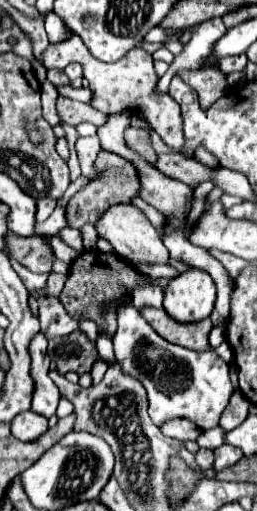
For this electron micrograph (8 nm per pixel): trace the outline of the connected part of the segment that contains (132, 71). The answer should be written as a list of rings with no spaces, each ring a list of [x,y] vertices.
[[[71,35],[71,39],[49,45],[49,49],[43,55],[43,65],[47,69],[53,67],[67,67],[69,63],[79,63],[83,67],[83,77],[89,81],[89,87],[95,95],[93,99],[93,107],[99,109],[105,115],[129,109],[129,111],[145,111],[151,127],[163,137],[163,141],[173,147],[179,149],[183,147],[183,117],[181,117],[181,109],[179,105],[165,93],[165,95],[157,95],[155,93],[155,83],[157,83],[157,75],[153,69],[153,59],[147,51],[143,51],[141,47],[131,49],[123,59],[115,61],[115,63],[103,63],[99,59],[95,59],[91,55],[91,51],[87,49],[87,45],[83,43],[83,39],[79,35]]]

